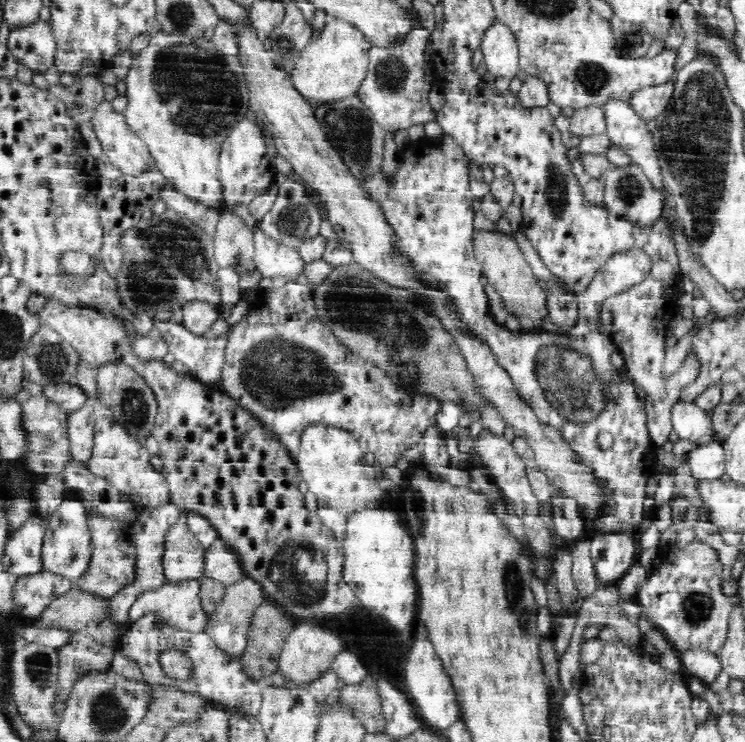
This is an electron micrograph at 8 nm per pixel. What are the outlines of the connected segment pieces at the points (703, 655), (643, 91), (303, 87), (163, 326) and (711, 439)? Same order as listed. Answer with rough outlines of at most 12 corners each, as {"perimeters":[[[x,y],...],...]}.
{"perimeters":[[[703,648],[680,652],[683,669],[703,683],[721,671],[719,656]],[[672,81],[636,88],[627,101],[647,123],[665,113]],[[328,19],[291,63],[296,90],[320,102],[358,93],[372,47]],[[156,321],[167,351],[191,377],[221,376],[227,337],[195,335],[183,323]],[[678,401],[676,434],[699,449],[718,442],[712,416]]]}

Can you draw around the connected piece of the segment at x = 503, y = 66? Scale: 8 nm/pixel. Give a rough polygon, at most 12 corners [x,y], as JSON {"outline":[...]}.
{"outline":[[495,19],[479,48],[488,80],[512,80],[519,46],[509,26]]}

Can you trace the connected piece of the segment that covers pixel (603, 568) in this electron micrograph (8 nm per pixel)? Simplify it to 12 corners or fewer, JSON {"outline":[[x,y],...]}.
{"outline":[[625,533],[590,534],[591,559],[603,584],[638,560]]}

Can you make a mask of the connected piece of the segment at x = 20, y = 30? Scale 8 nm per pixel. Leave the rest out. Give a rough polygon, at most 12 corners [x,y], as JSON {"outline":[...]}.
{"outline":[[50,24],[10,27],[6,48],[44,76],[56,62]]}

